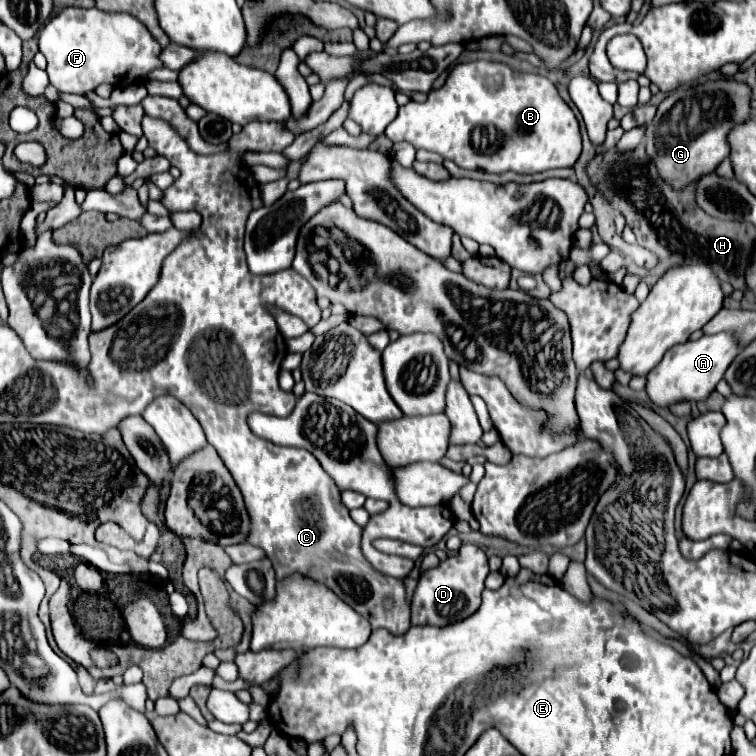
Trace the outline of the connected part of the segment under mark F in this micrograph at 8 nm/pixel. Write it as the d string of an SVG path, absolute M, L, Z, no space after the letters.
M64 6L54 18L48 20L48 24L38 34L38 46L40 52L48 60L48 78L60 92L70 94L86 94L92 92L100 84L110 86L126 86L136 84L144 76L148 76L152 70L162 68L160 52L162 46L152 38L150 30L134 16L128 16L126 12L104 12L96 6L92 8L80 8L80 6Z

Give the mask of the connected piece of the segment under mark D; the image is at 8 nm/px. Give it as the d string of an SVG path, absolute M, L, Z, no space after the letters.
M462 544L462 548L442 560L436 568L422 572L418 588L412 596L412 624L446 626L456 620L464 620L480 608L480 594L488 576L488 556L474 544Z

